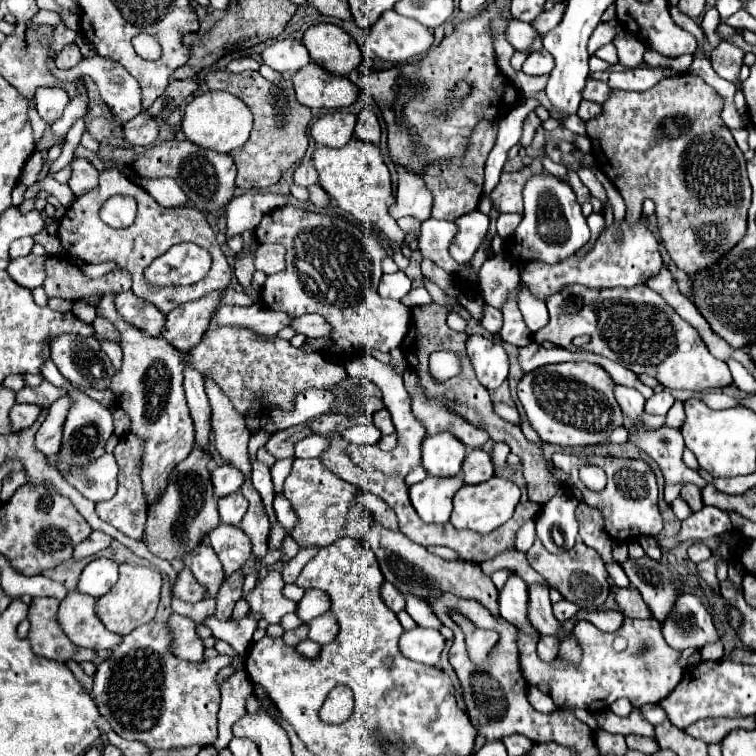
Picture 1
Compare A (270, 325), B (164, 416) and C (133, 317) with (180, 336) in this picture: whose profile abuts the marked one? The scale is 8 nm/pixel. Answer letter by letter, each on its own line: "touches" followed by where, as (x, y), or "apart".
A: touches (212, 316)
B: touches (170, 344)
C: touches (163, 325)

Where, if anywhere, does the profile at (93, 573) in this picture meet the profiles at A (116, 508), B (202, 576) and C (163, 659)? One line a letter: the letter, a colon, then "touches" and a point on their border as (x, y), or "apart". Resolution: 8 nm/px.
A: apart
B: apart
C: apart

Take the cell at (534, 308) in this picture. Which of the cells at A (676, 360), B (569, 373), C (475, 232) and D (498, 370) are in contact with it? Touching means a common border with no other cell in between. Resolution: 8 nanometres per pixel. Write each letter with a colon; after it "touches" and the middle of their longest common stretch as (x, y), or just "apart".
A: touches (548, 318)
B: apart
C: apart
D: apart

